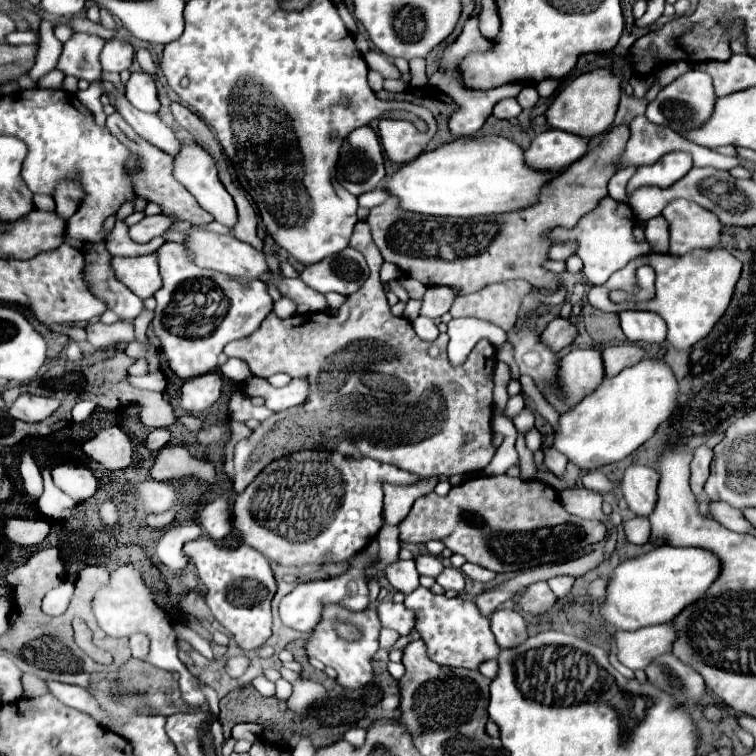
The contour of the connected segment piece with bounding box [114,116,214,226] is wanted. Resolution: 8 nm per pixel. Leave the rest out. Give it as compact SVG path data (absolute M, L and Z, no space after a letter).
M118 116L118 140L128 146L132 150L132 154L138 154L140 156L140 164L142 164L142 172L136 174L136 184L134 184L134 192L140 200L146 200L146 202L154 202L162 208L162 214L170 216L172 220L186 220L190 222L192 226L206 226L210 224L214 218L210 214L206 214L206 210L202 210L194 198L190 196L190 192L176 182L176 178L172 176L172 156L158 150L156 146L150 146L150 142L146 142L144 138L138 138L138 134L134 134L134 130L126 124L126 120L122 116Z

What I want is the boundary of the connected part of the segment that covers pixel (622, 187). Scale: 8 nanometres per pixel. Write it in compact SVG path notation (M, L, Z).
M622 168L618 170L610 182L608 182L608 196L614 198L614 200L626 200L626 182L630 180L630 176L634 174L636 168Z

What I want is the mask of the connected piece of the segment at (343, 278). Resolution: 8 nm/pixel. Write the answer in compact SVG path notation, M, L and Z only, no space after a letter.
M344 248L340 254L304 266L300 272L300 280L322 294L338 292L348 296L356 292L366 278L368 278L366 260L354 248Z

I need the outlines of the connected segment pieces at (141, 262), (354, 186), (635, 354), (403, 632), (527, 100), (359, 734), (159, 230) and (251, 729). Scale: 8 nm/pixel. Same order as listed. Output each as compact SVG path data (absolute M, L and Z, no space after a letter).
M156 254L134 258L112 258L110 266L120 282L124 282L138 298L150 298L162 288Z
M360 126L342 142L336 162L336 180L354 196L378 188L384 178L384 156L370 126Z
M620 344L620 346L608 346L602 350L604 360L604 374L606 378L616 376L620 370L634 366L644 358L644 350L634 344Z
M380 602L378 618L384 628L396 630L400 636L408 636L414 628L414 614L404 608L404 604L396 602Z
M526 86L526 96L518 96L516 100L522 108L532 108L538 102L538 92L534 86Z
M350 728L344 734L344 740L348 740L354 746L362 746L364 744L364 736L366 736L366 730L362 730L362 728Z
M142 218L138 224L130 226L130 238L134 242L150 242L156 236L162 236L172 226L170 218Z
M236 724L232 728L232 738L238 740L238 738L246 738L246 740L256 740L258 736L258 726L252 726L252 724Z

